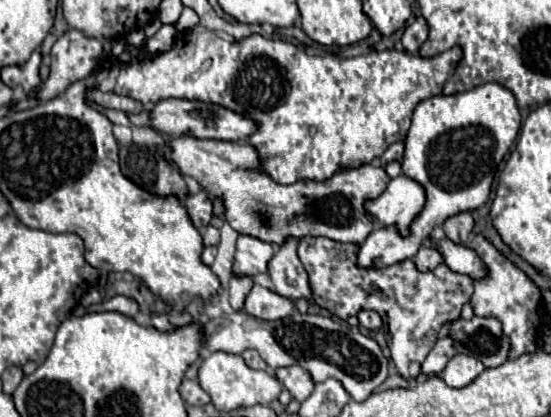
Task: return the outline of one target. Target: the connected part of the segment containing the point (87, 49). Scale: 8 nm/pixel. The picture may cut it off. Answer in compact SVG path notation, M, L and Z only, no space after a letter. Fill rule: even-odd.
M70 28L52 46L50 76L44 82L38 98L42 102L60 96L70 84L86 78L102 56L102 42L88 38L80 30Z

